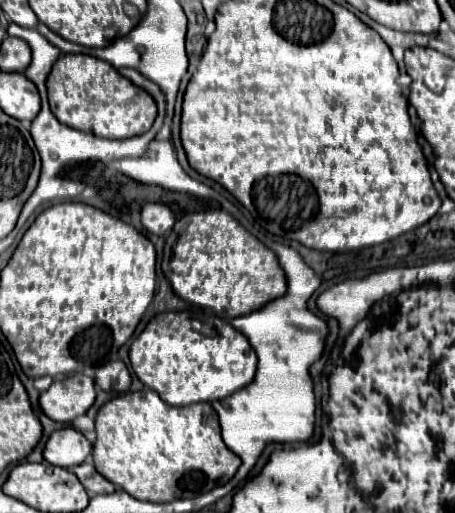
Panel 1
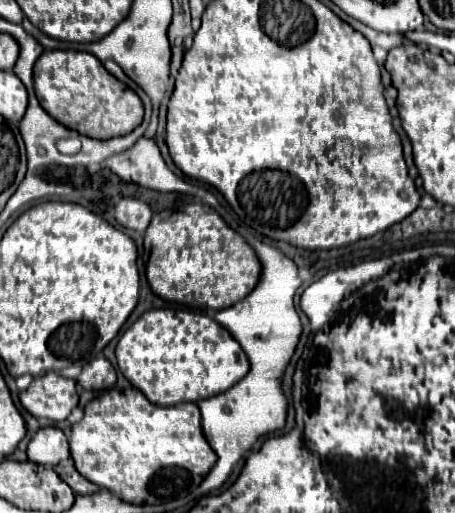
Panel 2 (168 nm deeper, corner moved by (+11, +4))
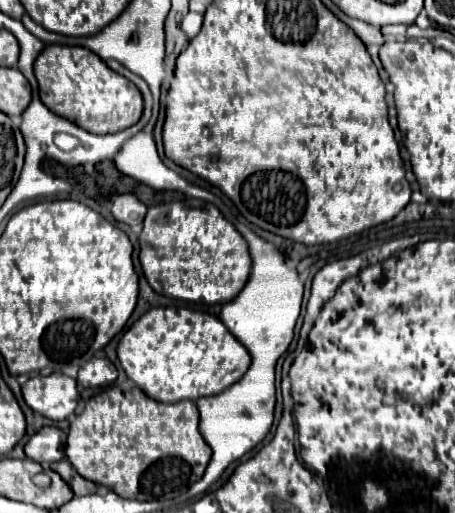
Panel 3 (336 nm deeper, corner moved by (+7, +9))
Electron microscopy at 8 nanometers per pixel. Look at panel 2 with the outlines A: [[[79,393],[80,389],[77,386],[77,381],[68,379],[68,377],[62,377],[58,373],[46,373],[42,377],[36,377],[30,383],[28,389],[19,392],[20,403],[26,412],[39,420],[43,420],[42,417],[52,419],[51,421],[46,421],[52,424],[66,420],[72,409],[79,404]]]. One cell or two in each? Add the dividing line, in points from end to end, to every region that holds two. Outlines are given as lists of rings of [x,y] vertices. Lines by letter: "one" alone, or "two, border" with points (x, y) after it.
A: one

